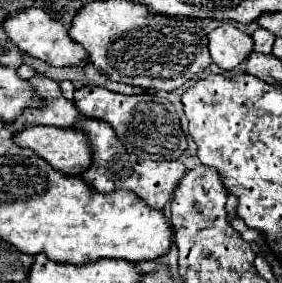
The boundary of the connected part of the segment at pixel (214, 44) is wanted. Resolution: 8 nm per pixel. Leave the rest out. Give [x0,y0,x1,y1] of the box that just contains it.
[208,23,252,69]

